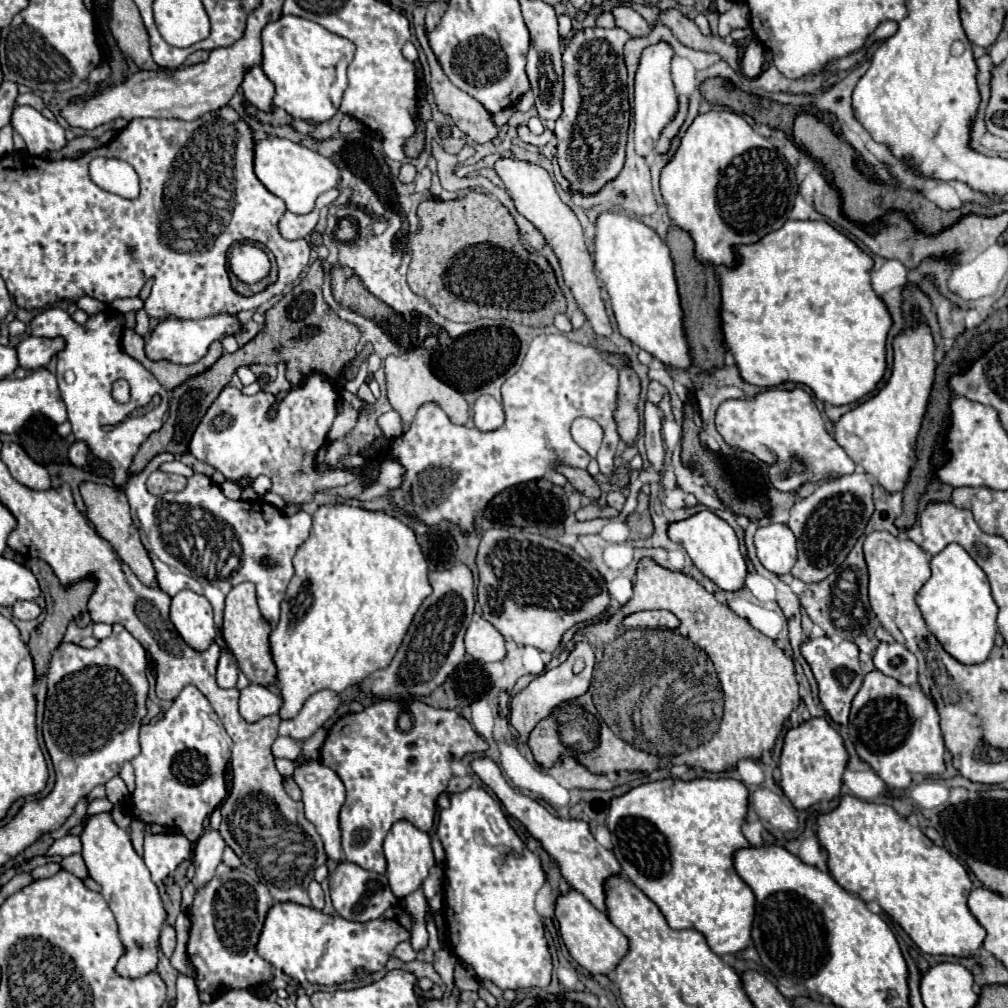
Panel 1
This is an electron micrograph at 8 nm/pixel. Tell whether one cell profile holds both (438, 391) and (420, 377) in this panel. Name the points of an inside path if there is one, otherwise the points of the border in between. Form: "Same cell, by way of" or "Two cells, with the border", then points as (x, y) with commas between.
Same cell, by way of (426, 385)

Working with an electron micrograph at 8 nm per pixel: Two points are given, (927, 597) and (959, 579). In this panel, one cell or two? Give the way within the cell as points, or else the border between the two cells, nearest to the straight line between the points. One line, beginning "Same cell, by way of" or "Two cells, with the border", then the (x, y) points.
Same cell, by way of (929, 599)

